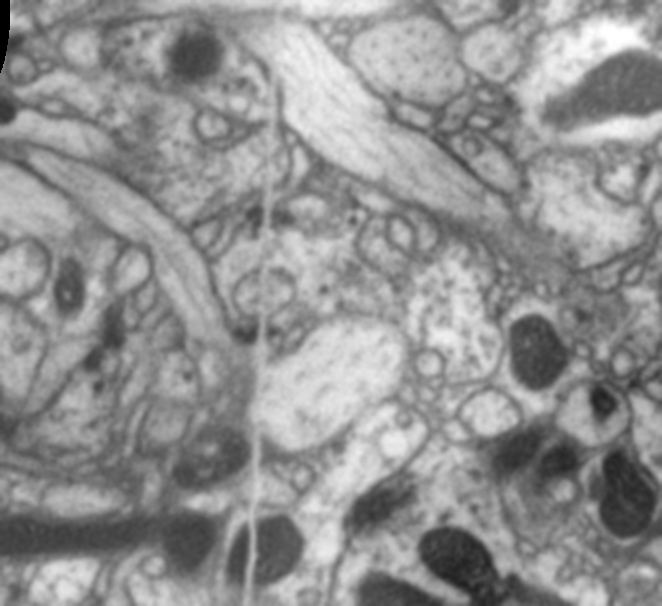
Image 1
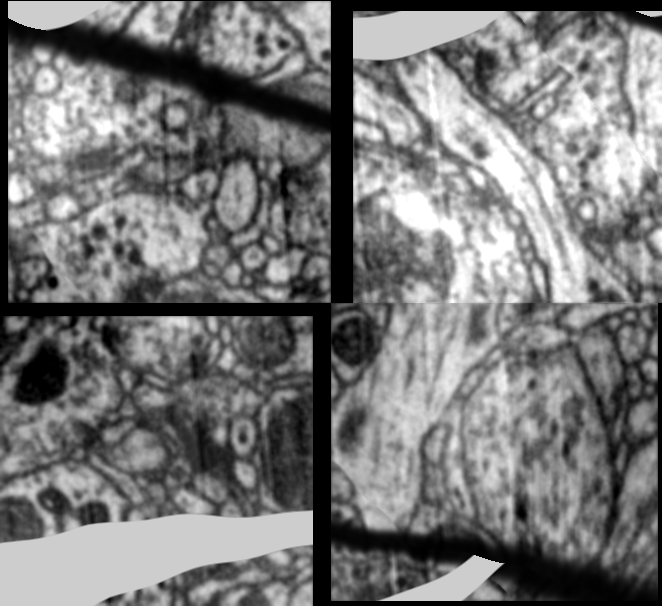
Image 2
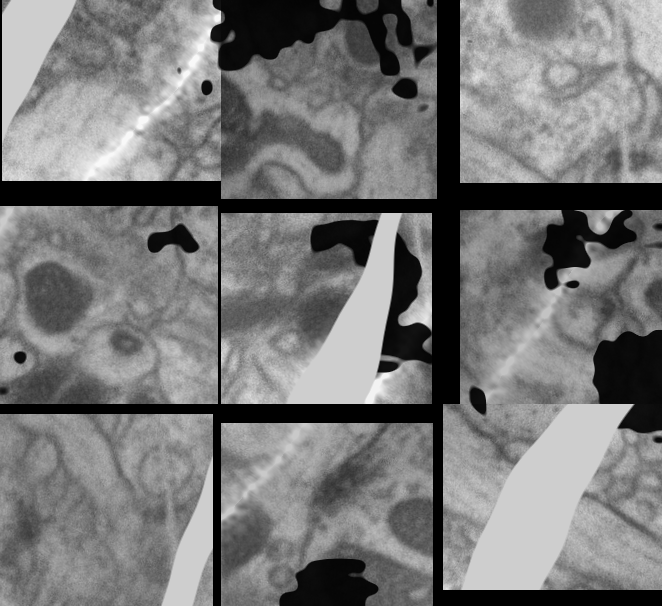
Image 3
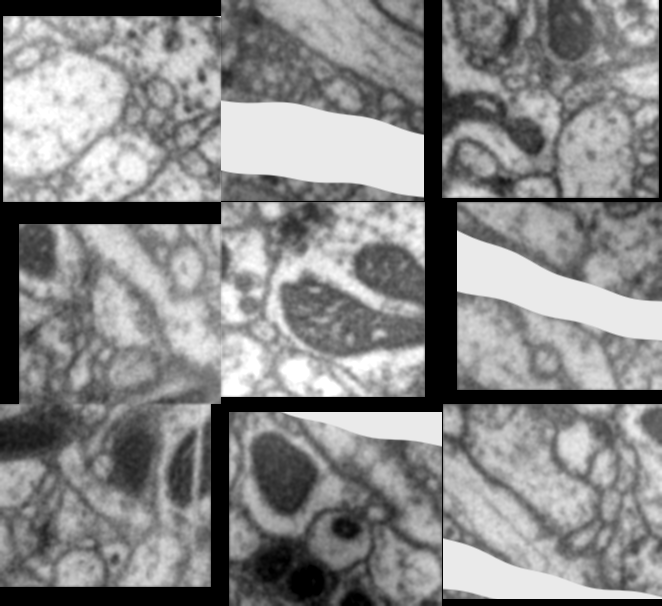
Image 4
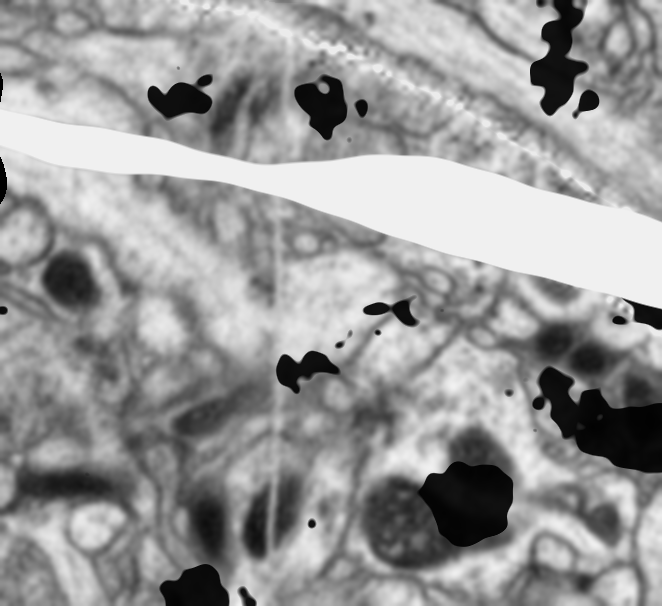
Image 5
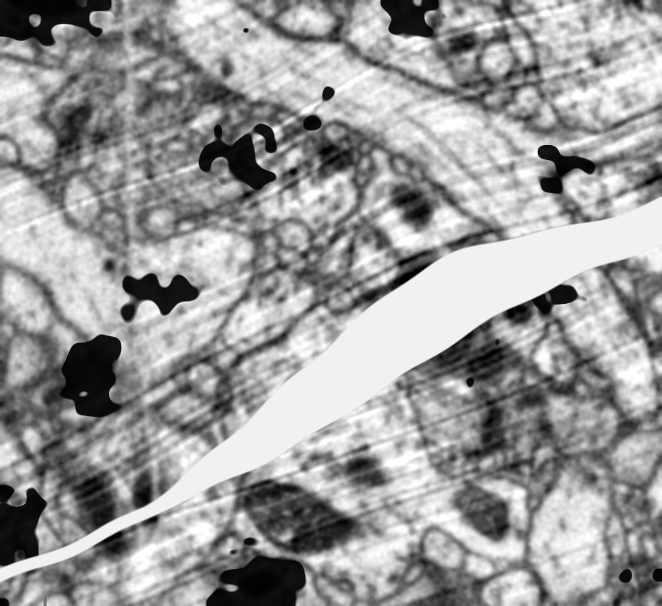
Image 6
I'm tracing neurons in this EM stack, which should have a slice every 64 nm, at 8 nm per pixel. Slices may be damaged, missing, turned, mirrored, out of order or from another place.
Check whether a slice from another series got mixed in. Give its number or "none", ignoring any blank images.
2

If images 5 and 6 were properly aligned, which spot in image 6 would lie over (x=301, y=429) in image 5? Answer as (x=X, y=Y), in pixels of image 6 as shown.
(x=169, y=404)

